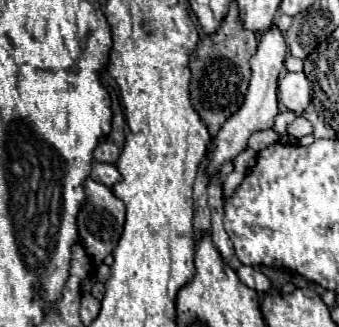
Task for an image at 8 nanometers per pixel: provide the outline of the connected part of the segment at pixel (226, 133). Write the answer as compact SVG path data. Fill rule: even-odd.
M273 24L267 32L259 34L257 50L255 50L255 54L249 60L249 64L251 64L251 80L249 80L249 88L247 88L245 100L243 100L241 108L237 110L237 114L233 114L233 118L225 120L225 126L221 126L221 130L215 134L215 138L209 144L207 166L205 166L205 174L209 178L219 174L219 170L221 170L221 166L225 162L233 162L235 156L241 154L247 148L247 140L249 140L249 136L253 132L273 128L275 116L279 114L279 110L277 110L277 76L279 76L279 72L283 68L285 52L287 52L285 36L277 28L277 24Z

